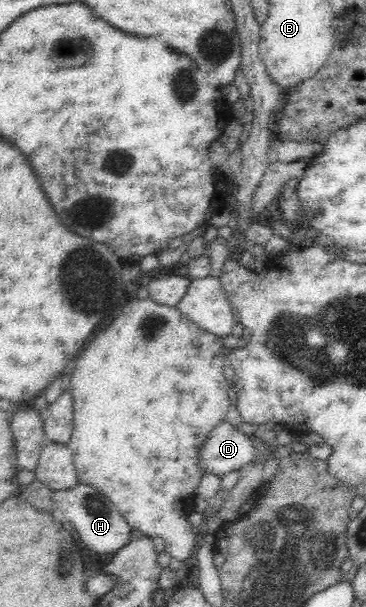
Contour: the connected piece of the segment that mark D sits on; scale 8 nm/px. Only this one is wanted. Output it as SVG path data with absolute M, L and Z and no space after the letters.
M226 419L220 422L201 446L198 467L205 474L228 474L258 460L258 449L248 434Z

